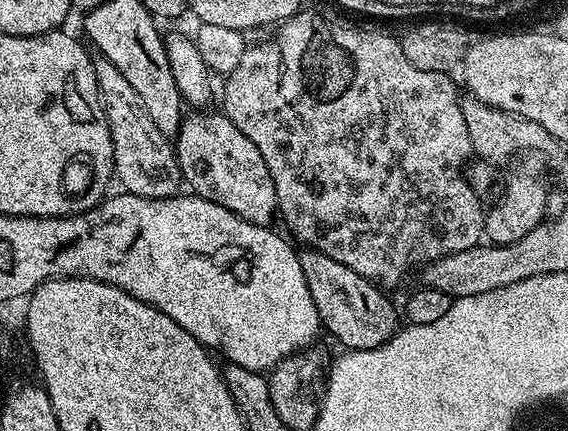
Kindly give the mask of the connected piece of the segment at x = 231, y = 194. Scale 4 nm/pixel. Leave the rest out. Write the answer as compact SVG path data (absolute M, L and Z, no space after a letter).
M222 112L186 114L175 136L174 153L182 180L194 195L213 201L250 224L270 226L278 214L276 186L265 159L241 129Z

